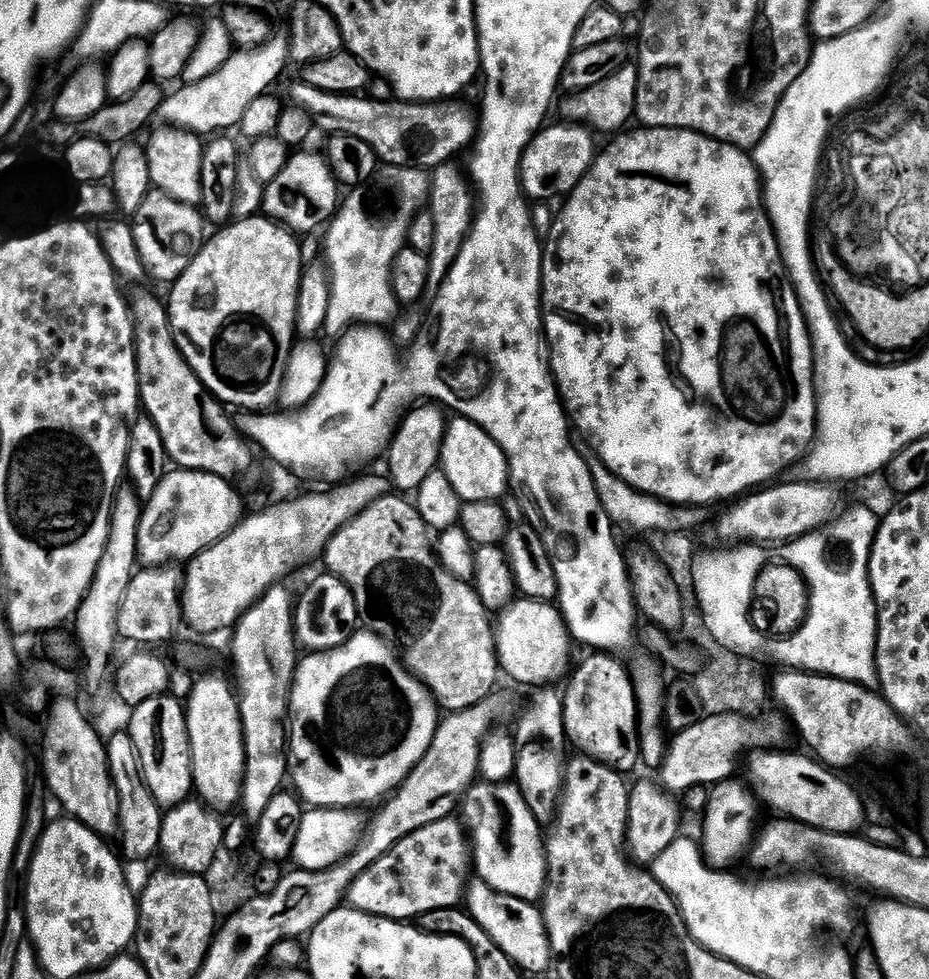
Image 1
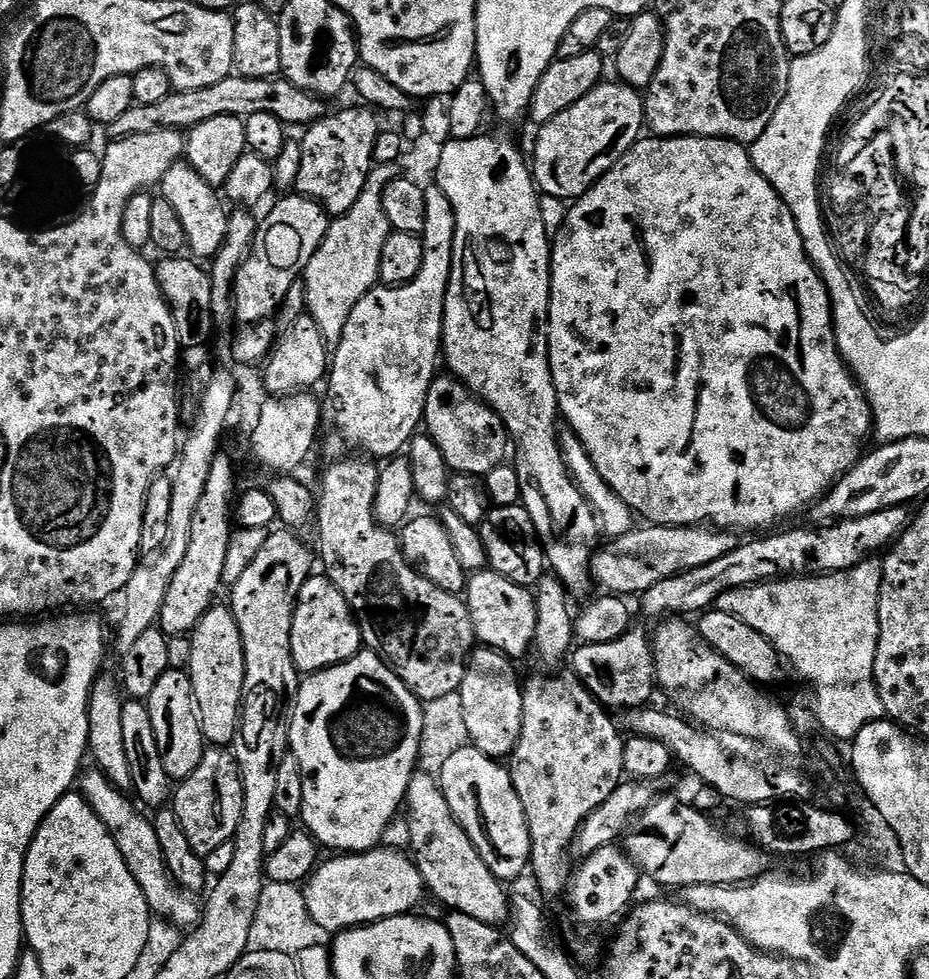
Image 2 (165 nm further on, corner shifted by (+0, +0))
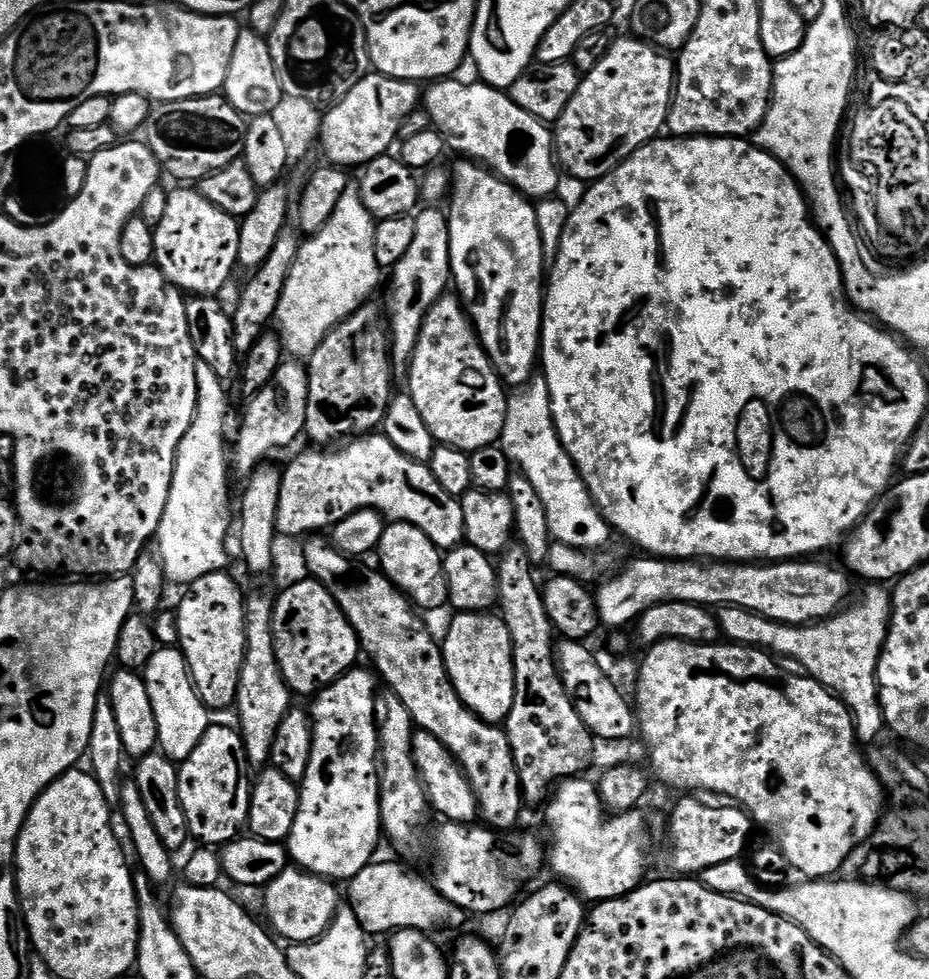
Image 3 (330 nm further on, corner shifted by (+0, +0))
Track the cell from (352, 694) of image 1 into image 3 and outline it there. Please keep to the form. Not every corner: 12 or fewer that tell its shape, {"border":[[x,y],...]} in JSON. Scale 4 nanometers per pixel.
{"border":[[378,680],[310,707],[291,863],[351,882],[380,827]]}

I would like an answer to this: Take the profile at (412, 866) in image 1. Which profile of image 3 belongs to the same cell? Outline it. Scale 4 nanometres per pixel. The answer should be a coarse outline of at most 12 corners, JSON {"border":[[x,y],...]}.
{"border":[[290,866],[263,889],[263,915],[309,944],[342,907],[335,883]]}

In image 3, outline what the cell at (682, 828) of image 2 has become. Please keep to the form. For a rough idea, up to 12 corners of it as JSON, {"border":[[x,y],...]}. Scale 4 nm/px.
{"border":[[585,778],[555,785],[550,868],[585,901],[645,883],[656,824],[606,817]]}

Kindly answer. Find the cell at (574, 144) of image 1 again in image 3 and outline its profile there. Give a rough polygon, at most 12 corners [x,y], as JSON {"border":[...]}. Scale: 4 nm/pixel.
{"border":[[625,34],[554,124],[554,159],[600,180],[665,131],[669,53]]}

